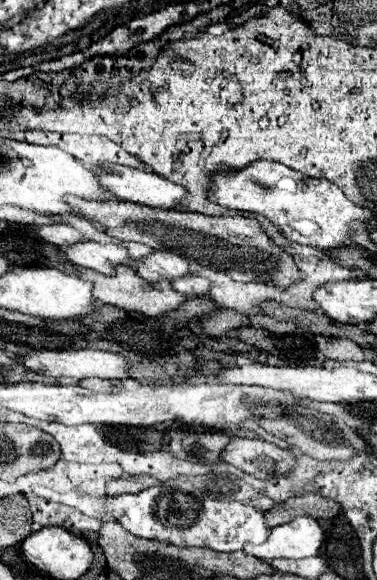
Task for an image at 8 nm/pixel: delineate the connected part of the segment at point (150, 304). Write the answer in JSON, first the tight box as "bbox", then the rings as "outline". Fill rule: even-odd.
{"bbox":[78,265,186,317],"outline":[[[128,265],[116,267],[116,275],[110,275],[110,277],[102,275],[102,273],[96,273],[96,271],[90,271],[90,269],[88,271],[80,271],[78,277],[88,279],[88,281],[94,283],[94,289],[92,289],[92,297],[94,299],[98,299],[102,303],[108,303],[108,305],[114,305],[114,307],[120,307],[124,311],[144,313],[148,317],[160,317],[160,315],[164,315],[168,311],[178,309],[186,301],[186,295],[174,291],[170,287],[170,281],[164,281],[164,283],[146,283]]]}

